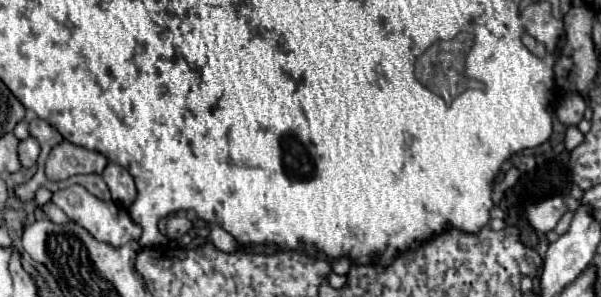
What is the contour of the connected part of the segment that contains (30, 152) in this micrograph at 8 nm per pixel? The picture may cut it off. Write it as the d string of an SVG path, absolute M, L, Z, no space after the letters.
M28 138L24 142L20 142L18 146L18 156L20 156L20 164L22 168L30 168L36 164L38 160L38 154L40 154L40 146L34 138Z

